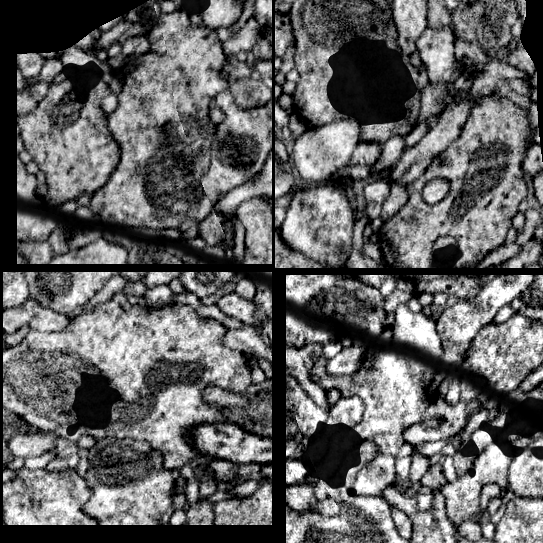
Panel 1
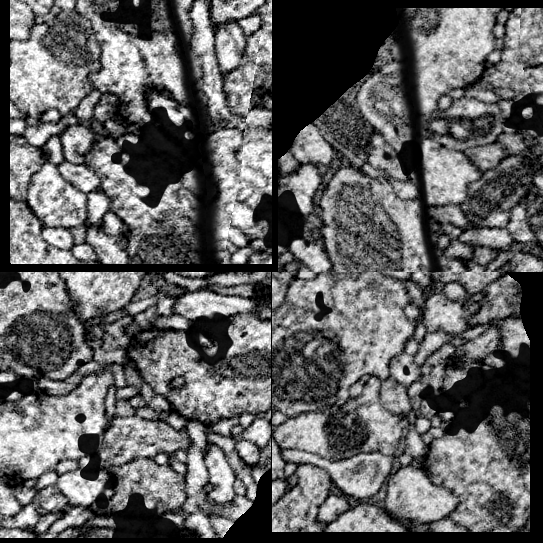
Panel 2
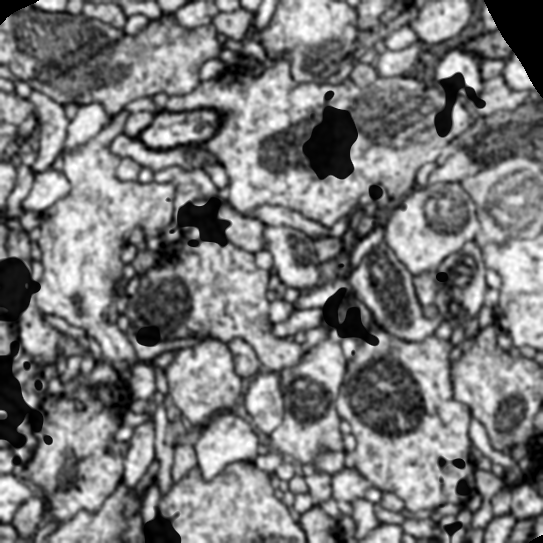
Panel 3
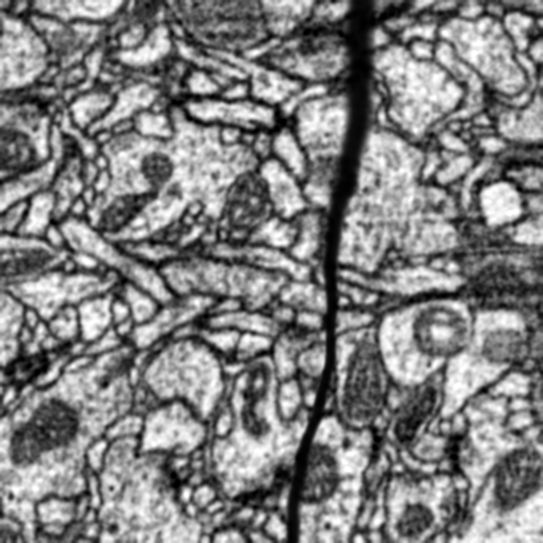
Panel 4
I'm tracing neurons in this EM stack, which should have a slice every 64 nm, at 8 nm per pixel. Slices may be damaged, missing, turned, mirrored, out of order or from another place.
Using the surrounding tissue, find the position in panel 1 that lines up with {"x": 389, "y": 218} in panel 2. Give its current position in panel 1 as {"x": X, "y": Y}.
{"x": 68, "y": 355}

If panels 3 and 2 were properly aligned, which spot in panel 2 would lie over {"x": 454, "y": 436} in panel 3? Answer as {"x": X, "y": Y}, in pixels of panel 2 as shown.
{"x": 321, "y": 286}

